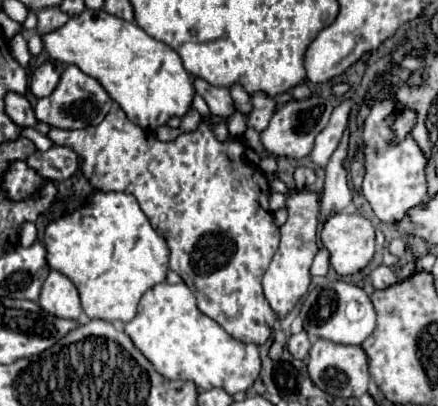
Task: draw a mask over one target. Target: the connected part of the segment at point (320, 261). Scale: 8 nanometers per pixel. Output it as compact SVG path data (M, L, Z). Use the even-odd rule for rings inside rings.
M319 249L319 253L313 259L313 265L311 265L311 275L323 277L323 275L327 275L327 271L329 271L329 253L327 253L327 249Z

